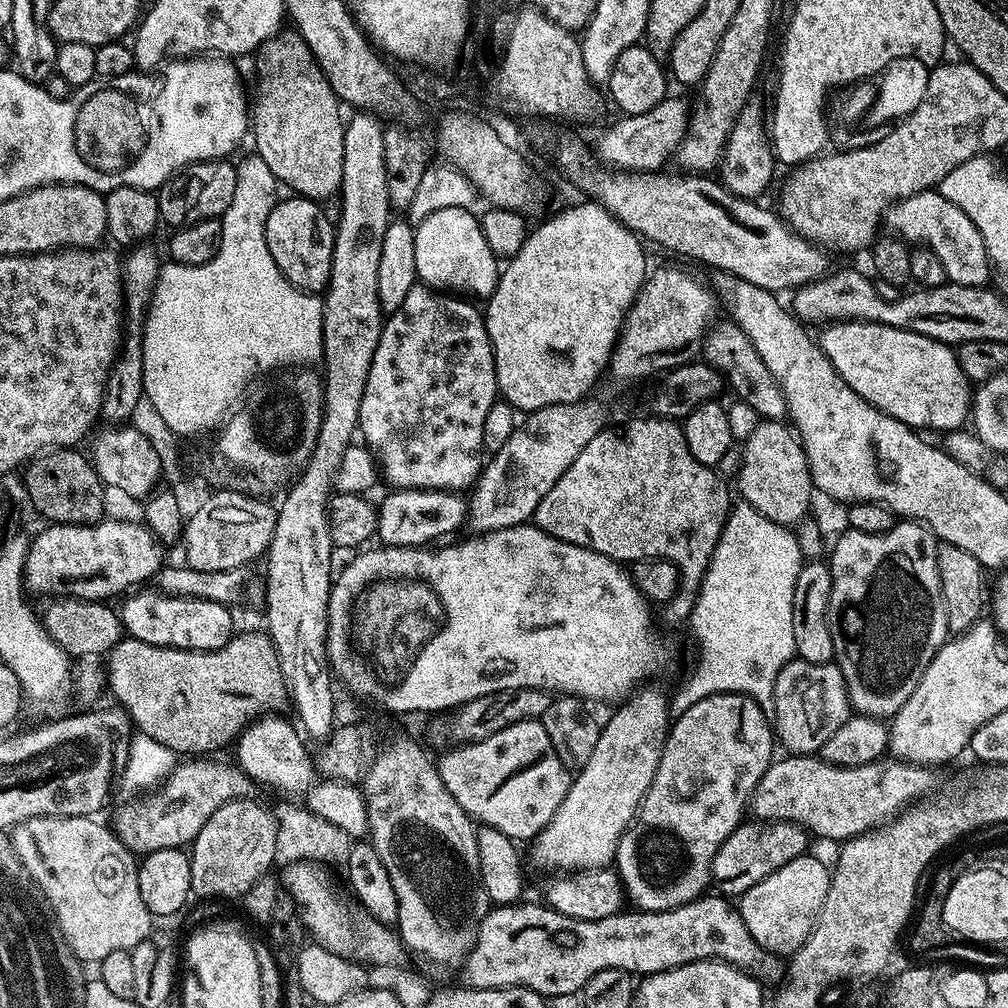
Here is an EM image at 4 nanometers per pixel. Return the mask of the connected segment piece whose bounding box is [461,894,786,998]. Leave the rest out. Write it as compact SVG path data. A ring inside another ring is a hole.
M705 894L689 904L681 904L679 908L669 908L667 912L621 910L613 916L598 918L600 924L590 924L588 921L585 924L576 924L578 918L568 917L564 920L566 914L562 913L552 916L555 909L543 903L540 905L517 902L497 905L479 921L475 942L463 963L465 966L461 983L468 988L486 989L489 992L511 990L517 986L532 988L536 992L540 988L548 988L548 998L558 998L568 996L571 992L579 993L590 977L604 969L619 969L625 974L651 974L689 964L694 962L692 956L698 956L701 960L718 960L722 964L732 964L765 985L779 985L786 976L781 957L758 946L750 930L746 930L746 922L742 922L739 907L733 901L731 904L730 901L723 900L728 899L723 895L720 896Z

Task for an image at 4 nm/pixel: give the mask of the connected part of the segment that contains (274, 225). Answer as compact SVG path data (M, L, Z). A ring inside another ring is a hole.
M292 194L289 200L273 203L268 210L266 226L266 246L270 250L270 258L282 270L282 274L291 284L301 290L320 294L328 287L330 266L334 254L334 224L328 221L321 205L305 196Z

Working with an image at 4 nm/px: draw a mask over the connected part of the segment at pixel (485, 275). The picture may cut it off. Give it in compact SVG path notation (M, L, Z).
M448 206L419 221L414 228L414 266L417 279L430 288L487 298L500 280L502 264L486 242L481 217L472 210L468 206Z

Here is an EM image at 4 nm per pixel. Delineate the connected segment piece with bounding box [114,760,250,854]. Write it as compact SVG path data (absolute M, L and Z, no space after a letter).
M188 760L185 764L179 764L163 777L164 785L157 792L121 806L116 824L114 823L114 832L121 845L129 848L133 854L191 845L202 826L206 826L206 822L214 814L214 810L249 795L249 777L235 763L232 765L223 764L220 760Z

